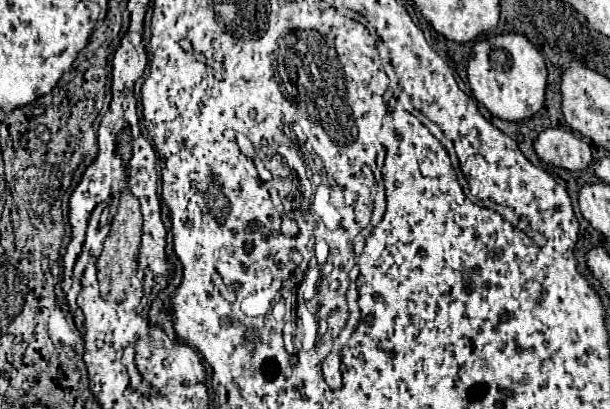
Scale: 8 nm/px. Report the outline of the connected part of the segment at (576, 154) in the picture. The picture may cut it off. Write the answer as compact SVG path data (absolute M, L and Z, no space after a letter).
M547 128L533 142L535 154L553 166L565 170L583 170L591 162L591 148L569 130Z

